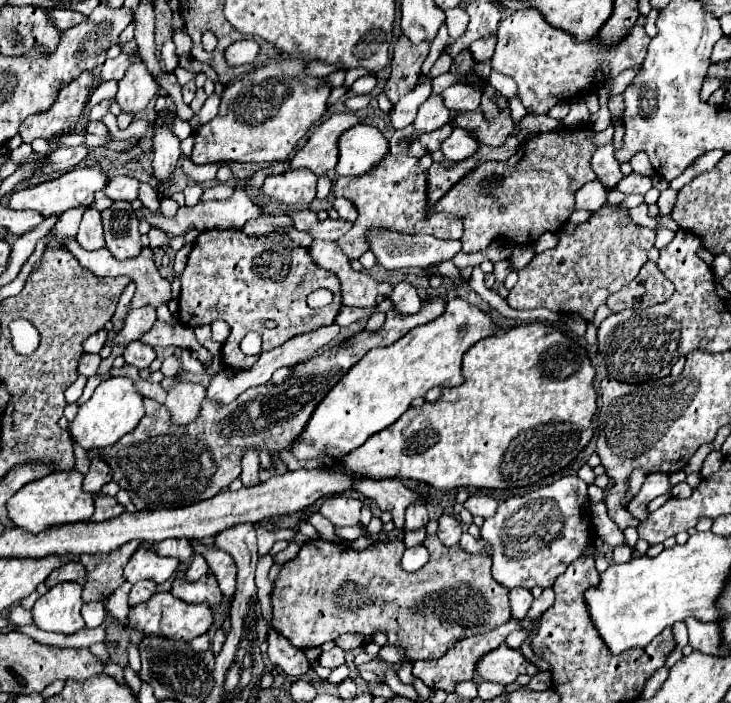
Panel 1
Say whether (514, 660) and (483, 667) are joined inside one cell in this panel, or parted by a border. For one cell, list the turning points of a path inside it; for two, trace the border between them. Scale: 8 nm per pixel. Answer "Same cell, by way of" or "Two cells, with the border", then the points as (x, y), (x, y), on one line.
Same cell, by way of (510, 655)

